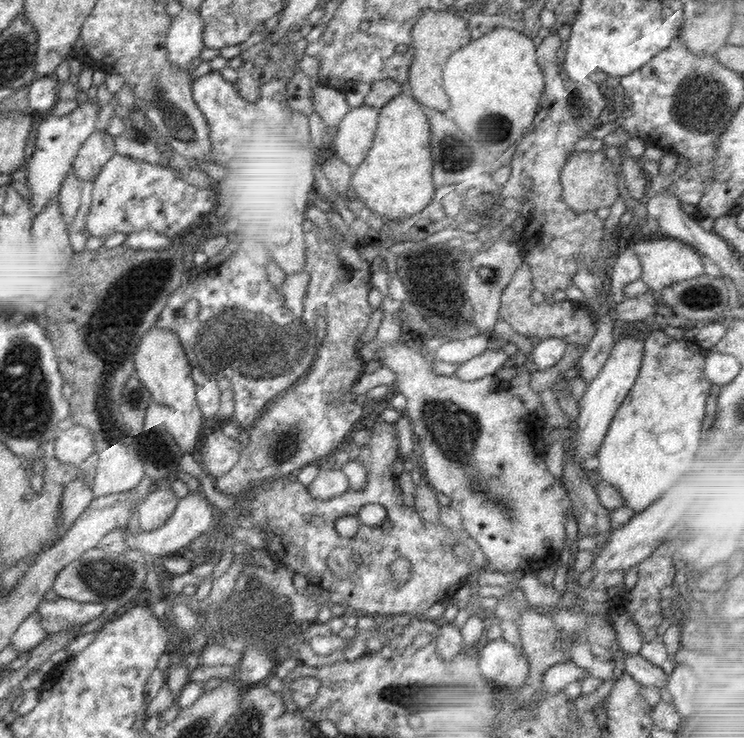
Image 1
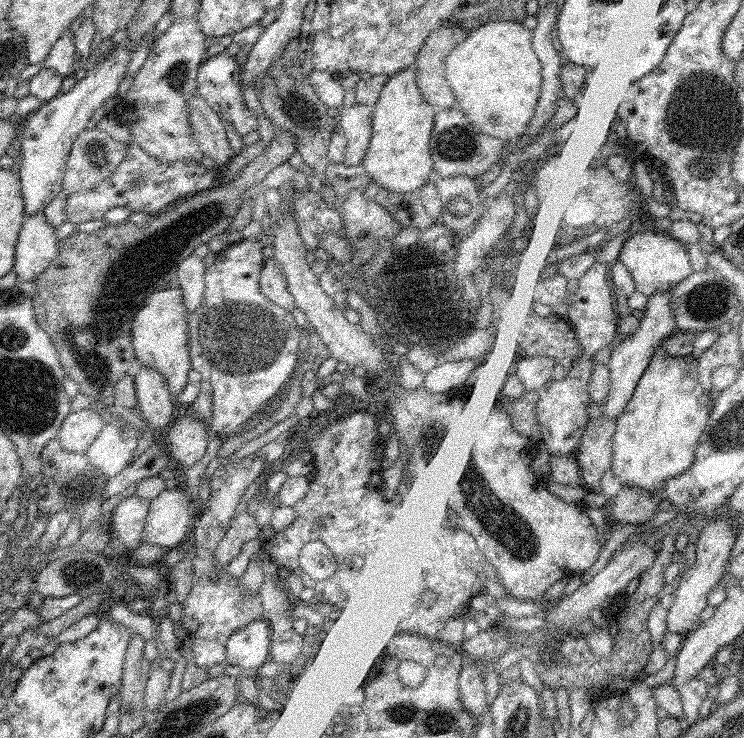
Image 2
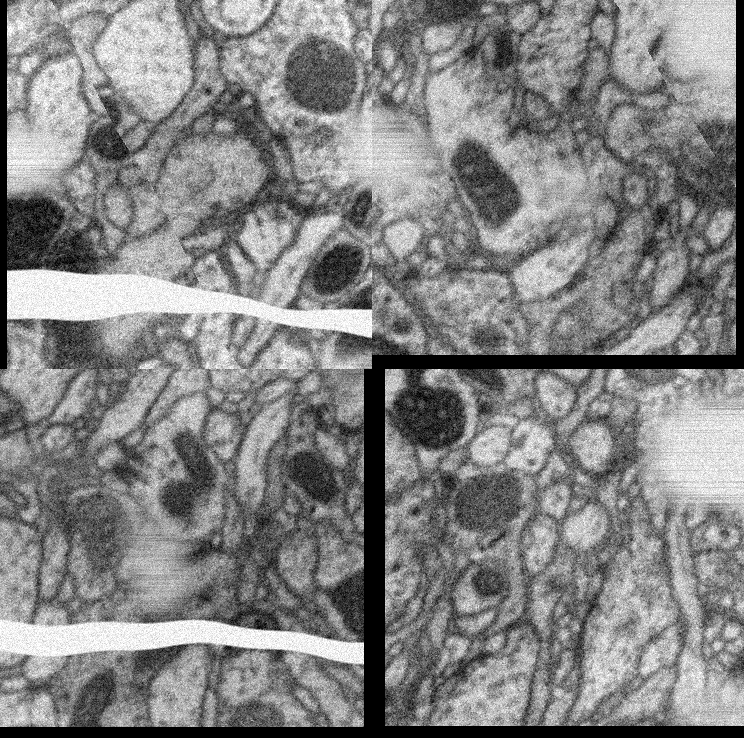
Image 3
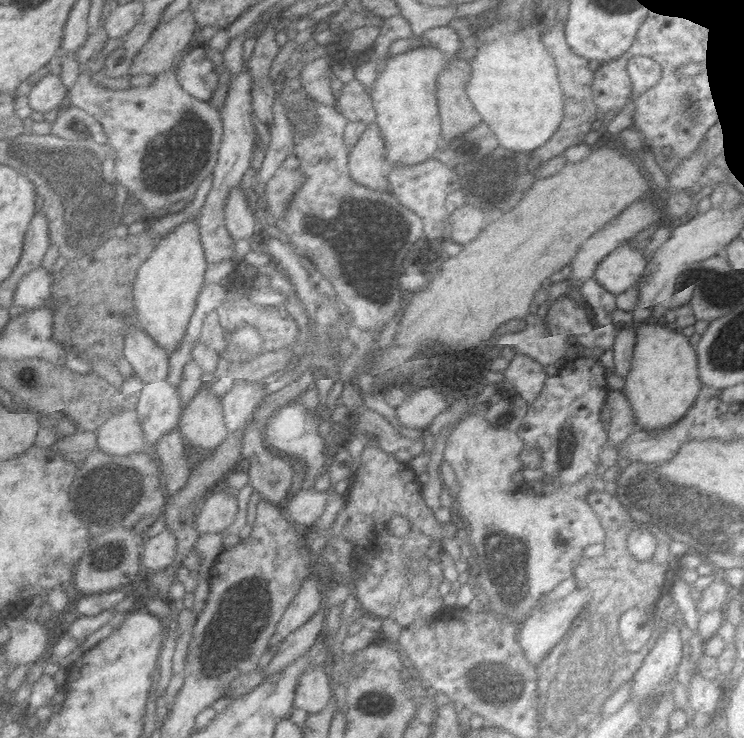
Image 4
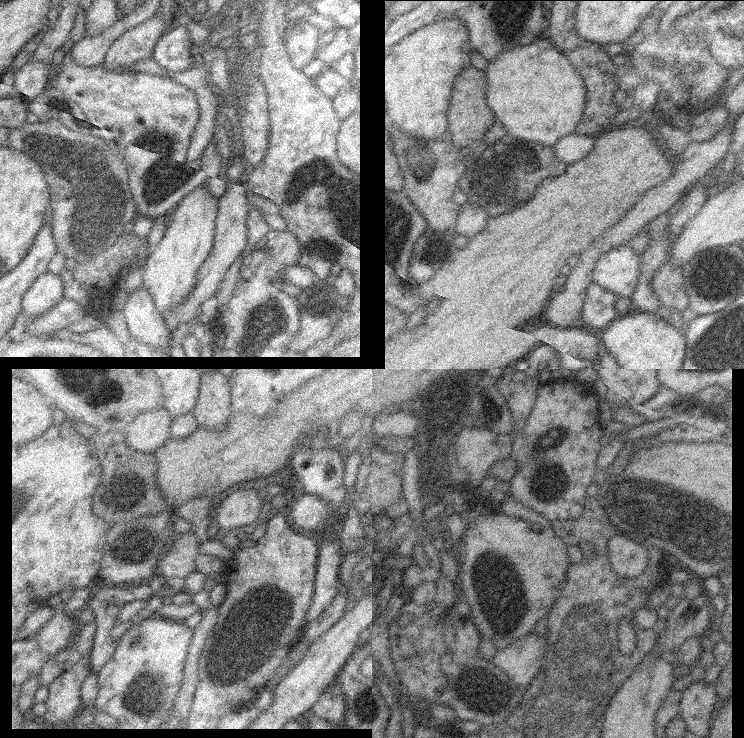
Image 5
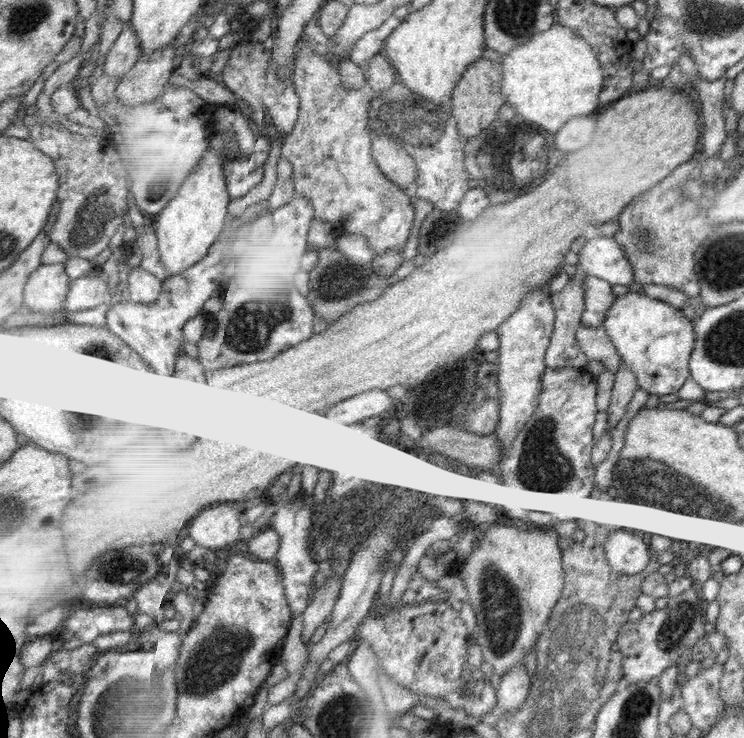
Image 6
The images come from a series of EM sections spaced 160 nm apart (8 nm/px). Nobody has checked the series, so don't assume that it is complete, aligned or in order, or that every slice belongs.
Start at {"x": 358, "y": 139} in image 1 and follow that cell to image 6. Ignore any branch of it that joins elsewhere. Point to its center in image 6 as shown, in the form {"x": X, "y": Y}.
{"x": 390, "y": 158}

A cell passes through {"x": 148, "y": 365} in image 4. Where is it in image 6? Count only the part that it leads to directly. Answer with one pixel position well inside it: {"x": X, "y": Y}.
{"x": 145, "y": 288}

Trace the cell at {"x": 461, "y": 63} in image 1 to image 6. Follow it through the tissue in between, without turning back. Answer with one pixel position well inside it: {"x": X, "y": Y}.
{"x": 554, "y": 76}

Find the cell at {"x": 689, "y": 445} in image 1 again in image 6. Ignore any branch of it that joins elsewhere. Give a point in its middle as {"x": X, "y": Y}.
{"x": 654, "y": 339}

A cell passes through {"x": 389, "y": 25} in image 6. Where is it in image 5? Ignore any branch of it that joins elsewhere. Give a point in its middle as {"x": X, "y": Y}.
{"x": 505, "y": 15}

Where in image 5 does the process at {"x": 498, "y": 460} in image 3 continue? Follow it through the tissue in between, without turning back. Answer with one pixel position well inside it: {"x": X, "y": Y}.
{"x": 153, "y": 430}

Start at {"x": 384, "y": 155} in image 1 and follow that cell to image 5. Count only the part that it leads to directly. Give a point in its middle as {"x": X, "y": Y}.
{"x": 416, "y": 79}

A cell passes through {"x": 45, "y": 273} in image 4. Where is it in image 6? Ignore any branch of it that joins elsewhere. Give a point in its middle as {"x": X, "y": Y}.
{"x": 48, "y": 291}

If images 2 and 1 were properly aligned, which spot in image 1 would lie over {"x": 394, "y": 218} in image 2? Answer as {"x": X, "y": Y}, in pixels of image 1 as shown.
{"x": 393, "y": 229}

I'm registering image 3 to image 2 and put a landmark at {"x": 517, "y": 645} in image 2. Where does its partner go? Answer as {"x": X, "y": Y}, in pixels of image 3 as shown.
{"x": 491, "y": 290}

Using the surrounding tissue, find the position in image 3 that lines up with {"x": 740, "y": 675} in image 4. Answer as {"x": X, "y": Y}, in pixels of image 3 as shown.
{"x": 728, "y": 331}

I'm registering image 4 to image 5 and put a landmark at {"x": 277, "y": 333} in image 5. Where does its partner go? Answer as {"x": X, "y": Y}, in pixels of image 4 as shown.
{"x": 266, "y": 342}

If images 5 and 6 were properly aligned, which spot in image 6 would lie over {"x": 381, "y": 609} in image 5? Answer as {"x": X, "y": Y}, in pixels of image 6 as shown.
{"x": 375, "y": 617}

